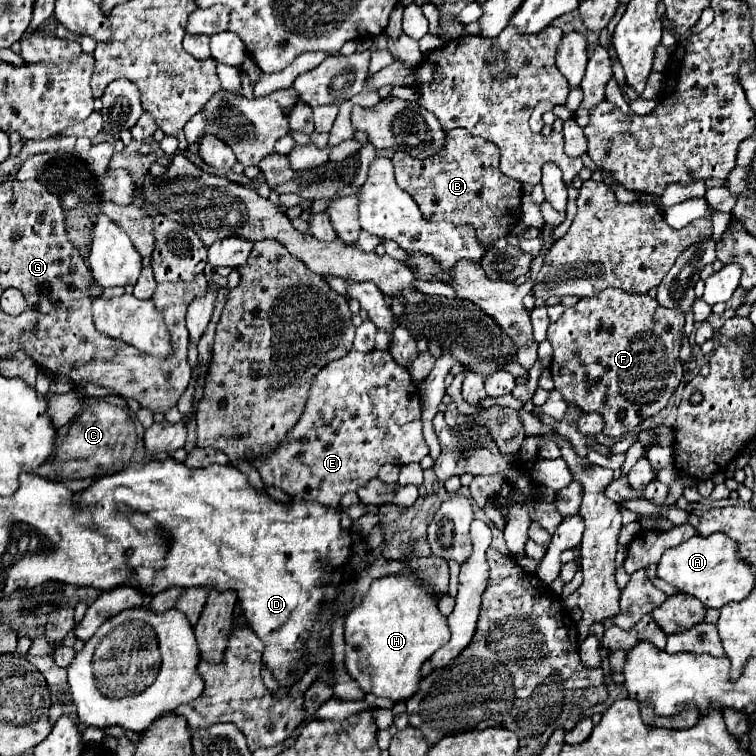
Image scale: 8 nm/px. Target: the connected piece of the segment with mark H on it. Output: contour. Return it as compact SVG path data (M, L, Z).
M388 575L380 577L372 583L368 595L362 599L358 607L354 607L344 621L344 637L346 637L346 671L350 677L366 691L376 697L386 697L392 703L408 701L412 693L420 687L422 675L420 669L424 661L436 653L444 643L450 641L450 629L446 617L438 611L436 603L428 593L416 583L412 583L412 575Z

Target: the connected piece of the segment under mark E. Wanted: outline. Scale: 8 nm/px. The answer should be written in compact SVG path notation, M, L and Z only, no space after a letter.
M352 349L352 351L348 351L342 359L336 359L336 361L332 361L332 363L328 363L328 365L316 375L316 379L314 379L314 383L312 383L312 389L308 391L306 409L304 409L302 417L298 419L298 423L292 427L290 435L286 435L286 437L280 441L280 445L274 449L274 453L270 453L270 455L252 455L252 463L254 463L254 467L258 469L258 473L260 473L262 481L264 481L264 485L278 487L278 489L282 489L282 491L288 493L288 495L300 495L300 497L306 499L306 501L318 501L318 503L322 503L322 505L326 505L326 507L338 507L340 497L342 497L344 493L348 493L348 491L358 491L360 487L364 487L368 481L372 481L372 479L378 475L378 469L380 469L382 465L386 465L386 463L390 463L390 465L418 463L418 461L422 461L422 457L426 457L426 455L428 455L428 445L426 445L426 441L424 441L424 437L422 437L420 391L418 391L418 387L412 383L410 375L408 375L408 369L406 369L406 367L400 367L400 365L392 359L390 351L376 351L376 349L374 349L374 351L362 353L362 351Z

